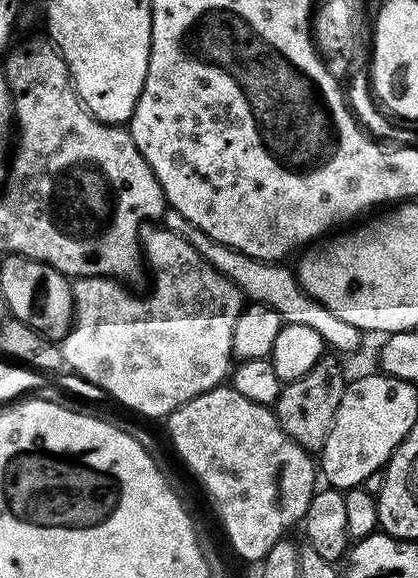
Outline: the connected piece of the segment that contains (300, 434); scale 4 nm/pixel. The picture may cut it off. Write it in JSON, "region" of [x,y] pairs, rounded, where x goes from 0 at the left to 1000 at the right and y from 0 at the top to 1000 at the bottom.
{"region":[[[778,612],[718,657],[679,663],[672,682],[660,689],[653,711],[667,725],[672,744],[701,758],[737,782],[761,784],[778,772],[778,758],[787,758],[787,744],[797,737],[797,716],[806,716],[806,702],[816,702],[816,682],[830,673],[833,652],[821,652],[821,637],[811,631],[813,618]]]}

